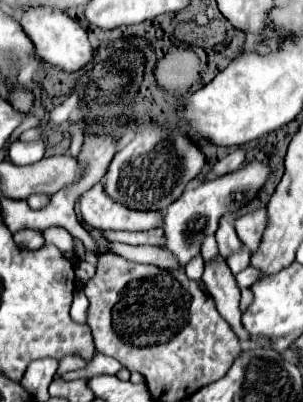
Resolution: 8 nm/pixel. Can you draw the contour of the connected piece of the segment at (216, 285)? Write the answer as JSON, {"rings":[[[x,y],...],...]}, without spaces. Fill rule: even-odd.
{"rings":[[[217,255],[215,259],[205,263],[203,283],[205,283],[207,291],[213,295],[215,303],[217,303],[217,311],[221,313],[221,317],[225,321],[229,321],[229,325],[233,327],[239,341],[249,343],[249,333],[245,331],[245,327],[241,323],[241,309],[239,309],[241,293],[233,279],[233,273],[229,271],[229,267],[221,255]]]}

